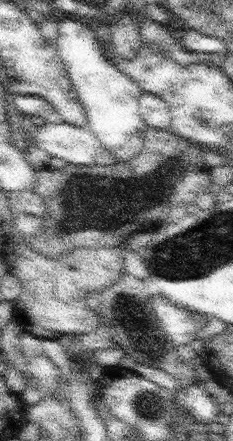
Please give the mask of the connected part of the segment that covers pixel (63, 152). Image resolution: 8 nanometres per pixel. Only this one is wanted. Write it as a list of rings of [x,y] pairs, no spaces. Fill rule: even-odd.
[[[65,121],[39,125],[30,142],[51,157],[61,158],[67,163],[110,166],[118,162],[93,135],[91,128],[81,128]]]

